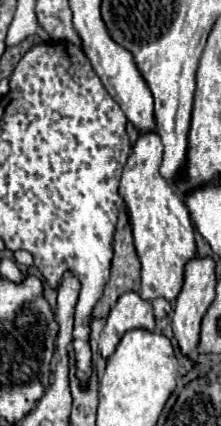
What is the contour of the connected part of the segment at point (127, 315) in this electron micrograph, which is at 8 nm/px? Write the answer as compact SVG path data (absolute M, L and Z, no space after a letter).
M124 293L118 303L112 307L108 321L102 329L100 341L98 341L98 351L104 359L108 359L120 339L124 337L124 333L132 331L132 329L146 329L146 331L154 331L154 313L152 313L152 305L144 299L140 299L138 293Z

